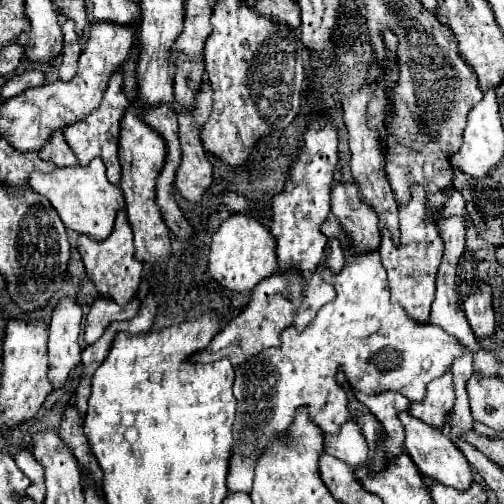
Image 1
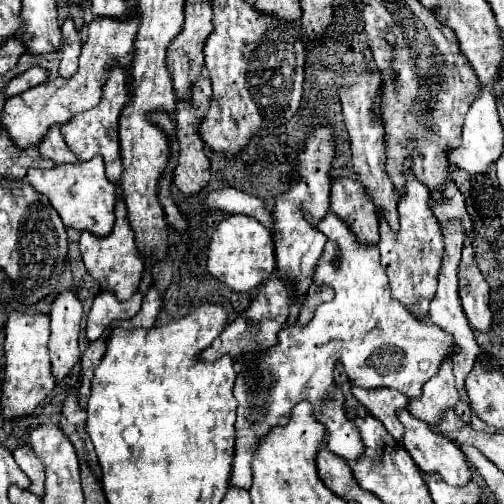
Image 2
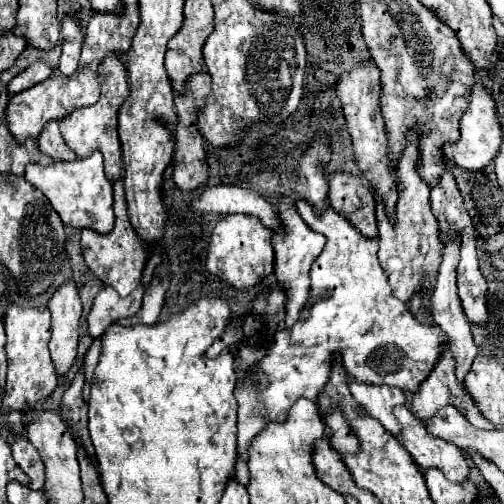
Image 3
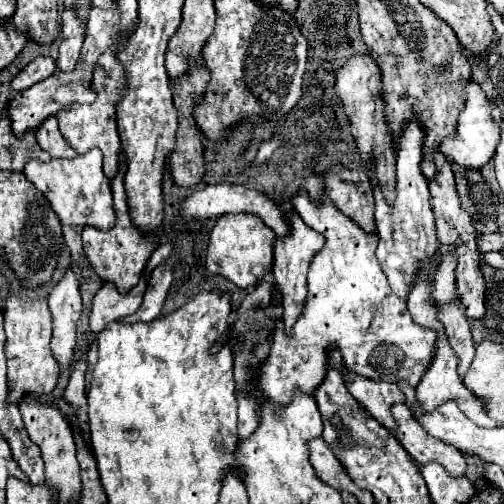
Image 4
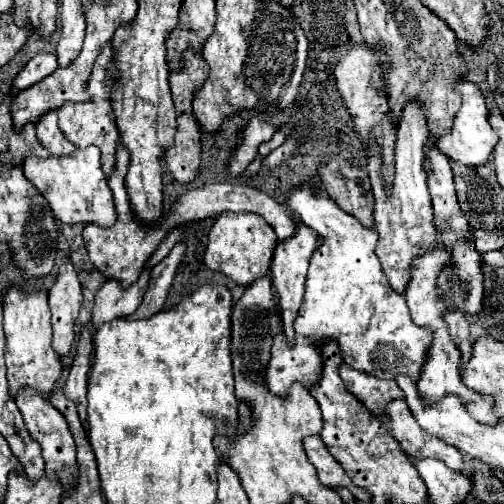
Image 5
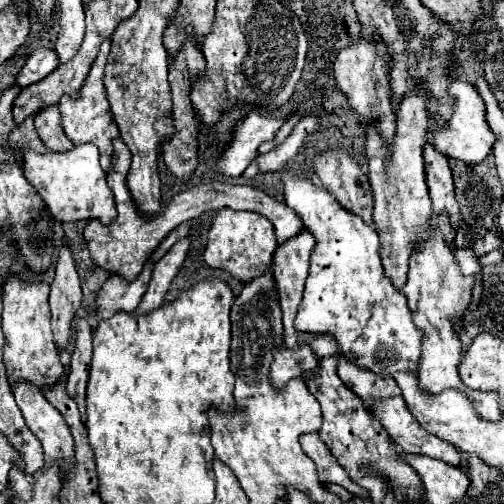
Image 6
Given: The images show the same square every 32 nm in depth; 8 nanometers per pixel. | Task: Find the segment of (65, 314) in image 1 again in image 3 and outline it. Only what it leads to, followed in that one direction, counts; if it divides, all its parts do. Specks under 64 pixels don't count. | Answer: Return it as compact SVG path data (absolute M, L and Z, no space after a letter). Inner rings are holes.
M74 280L56 290L48 304L52 312L50 356L56 364L58 376L64 376L76 362L78 354L78 322L82 316L82 302Z

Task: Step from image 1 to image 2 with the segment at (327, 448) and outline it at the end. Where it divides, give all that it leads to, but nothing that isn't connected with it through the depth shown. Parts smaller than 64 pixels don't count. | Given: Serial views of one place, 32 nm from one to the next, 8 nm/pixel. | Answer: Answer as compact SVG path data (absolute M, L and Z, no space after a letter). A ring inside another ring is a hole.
M332 212L326 214L326 218L318 224L320 232L328 238L324 246L324 254L320 262L316 264L316 284L330 286L336 296L334 300L320 304L316 308L314 318L304 326L286 326L278 334L278 344L256 356L256 360L250 360L248 364L236 366L236 384L234 384L234 398L238 400L238 418L236 418L236 444L234 444L234 460L232 460L232 474L230 474L230 486L248 490L252 486L252 452L256 452L256 444L276 426L284 426L290 420L292 408L306 400L314 406L312 414L316 420L326 428L326 448L328 452L344 458L344 460L356 460L360 452L364 452L364 444L360 444L360 432L356 432L356 426L350 424L344 412L344 394L334 386L334 366L336 362L344 364L344 370L354 386L374 390L374 388L394 388L402 392L408 398L420 398L424 382L428 382L436 372L440 370L440 364L444 360L450 360L454 356L452 336L448 336L442 328L436 324L422 322L410 312L392 300L390 286L386 272L380 264L378 246L366 246L356 240L356 236L348 230L348 226L334 216ZM336 246L340 248L340 264L334 266L336 258Z

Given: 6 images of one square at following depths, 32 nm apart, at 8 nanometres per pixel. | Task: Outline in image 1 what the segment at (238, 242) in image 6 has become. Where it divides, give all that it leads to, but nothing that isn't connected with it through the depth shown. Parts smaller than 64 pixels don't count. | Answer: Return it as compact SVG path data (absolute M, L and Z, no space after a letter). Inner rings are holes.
M234 214L228 220L224 220L218 232L212 236L208 270L220 286L232 292L252 292L252 288L258 282L262 282L278 270L276 240L270 234L270 230L266 230L266 226L260 224L256 218L246 214Z

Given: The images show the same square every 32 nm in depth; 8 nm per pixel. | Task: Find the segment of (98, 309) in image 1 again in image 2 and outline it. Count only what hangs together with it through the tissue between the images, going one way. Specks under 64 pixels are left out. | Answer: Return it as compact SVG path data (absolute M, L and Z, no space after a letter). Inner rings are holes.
M100 292L94 298L92 310L88 312L86 340L88 342L98 340L104 334L104 330L110 326L110 322L114 322L114 320L128 320L128 318L132 318L140 310L140 302L142 302L142 294L140 292L136 292L126 302L118 302L116 296L112 296L110 292Z

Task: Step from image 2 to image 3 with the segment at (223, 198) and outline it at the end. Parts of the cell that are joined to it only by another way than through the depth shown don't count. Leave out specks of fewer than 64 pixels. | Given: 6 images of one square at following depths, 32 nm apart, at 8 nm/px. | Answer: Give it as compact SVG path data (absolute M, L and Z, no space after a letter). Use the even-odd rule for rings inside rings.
M214 186L206 188L192 208L202 214L250 214L262 220L274 232L280 232L280 220L276 210L256 192L240 186Z

